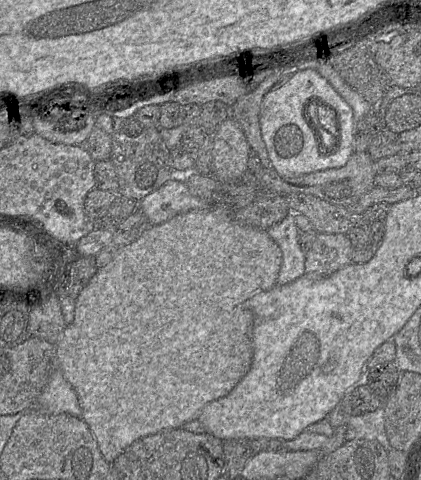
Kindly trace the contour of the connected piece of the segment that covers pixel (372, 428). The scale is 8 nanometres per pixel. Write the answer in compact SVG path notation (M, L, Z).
M384 407L364 414L350 416L346 424L346 441L354 439L376 440L386 451L391 451L385 421L386 411Z

